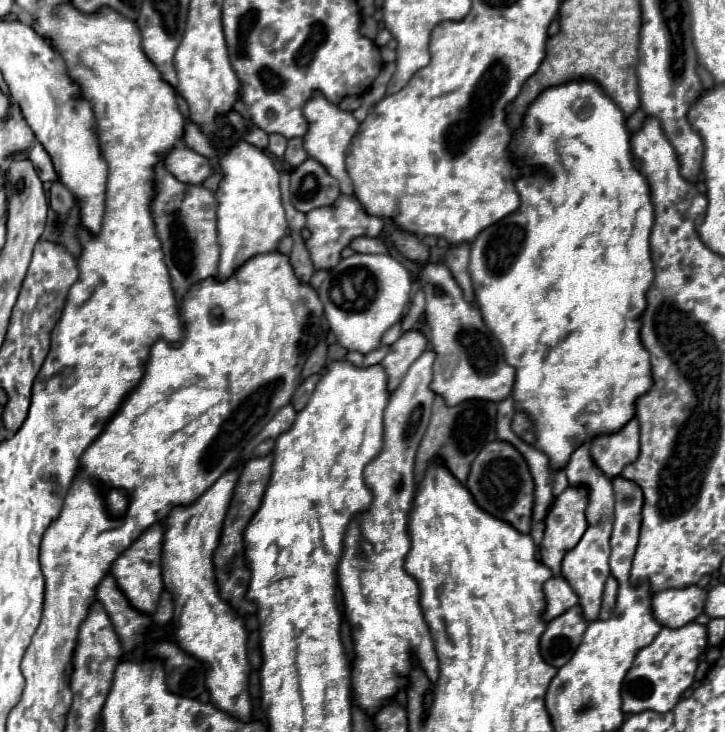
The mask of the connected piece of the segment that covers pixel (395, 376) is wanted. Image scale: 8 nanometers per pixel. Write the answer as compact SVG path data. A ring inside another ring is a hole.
M408 330L404 332L388 350L386 358L382 360L382 366L388 372L388 388L394 390L404 374L408 372L410 364L426 350L426 334L422 330Z

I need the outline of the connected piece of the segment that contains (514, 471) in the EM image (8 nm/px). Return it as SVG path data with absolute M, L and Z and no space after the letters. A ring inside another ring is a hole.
M494 440L484 446L484 450L480 450L480 454L476 456L476 462L472 462L466 486L486 512L512 524L520 532L530 532L534 508L534 480L524 456L510 442Z

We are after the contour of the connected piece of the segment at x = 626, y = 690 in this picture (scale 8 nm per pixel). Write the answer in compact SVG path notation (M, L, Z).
M690 622L678 630L662 628L654 642L636 654L632 668L622 684L622 710L636 714L644 710L668 712L680 700L682 692L694 682L698 658L706 648L706 626Z

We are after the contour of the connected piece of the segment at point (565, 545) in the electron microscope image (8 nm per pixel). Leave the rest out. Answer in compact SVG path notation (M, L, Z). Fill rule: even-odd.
M568 486L554 502L552 510L548 512L546 518L546 528L544 528L544 538L540 542L540 562L546 564L552 570L552 576L560 576L560 562L576 542L584 536L584 530L588 528L586 520L586 506L588 506L588 488L586 486Z

